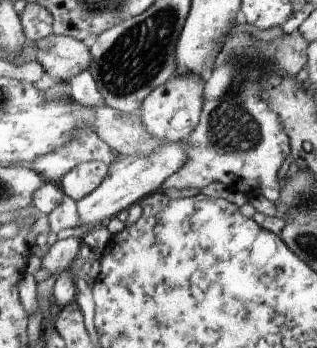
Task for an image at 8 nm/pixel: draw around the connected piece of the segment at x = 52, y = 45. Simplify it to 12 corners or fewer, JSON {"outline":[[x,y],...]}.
{"outline":[[53,32],[35,43],[52,79],[89,70],[90,44]]}

